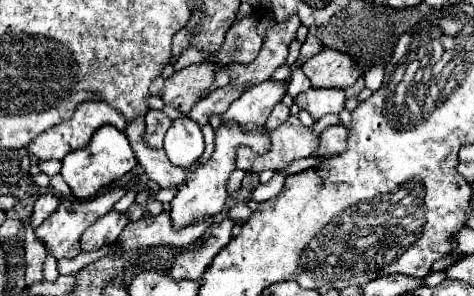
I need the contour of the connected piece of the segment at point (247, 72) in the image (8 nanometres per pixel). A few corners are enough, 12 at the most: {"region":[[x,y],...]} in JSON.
{"region":[[300,19],[274,21],[258,57],[230,63],[230,83],[252,87],[286,63]]}

